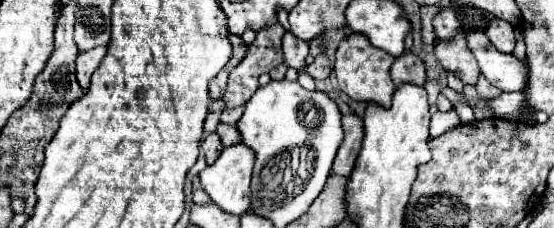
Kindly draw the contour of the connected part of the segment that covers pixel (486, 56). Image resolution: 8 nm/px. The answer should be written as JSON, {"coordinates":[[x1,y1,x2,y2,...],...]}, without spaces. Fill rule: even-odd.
{"coordinates":[[485,32,467,34,467,44,479,62,481,74,503,92,525,90,527,66,513,54,499,52,485,36]]}

